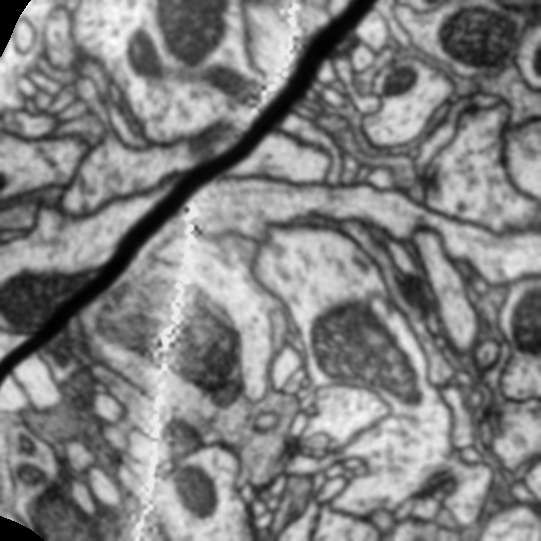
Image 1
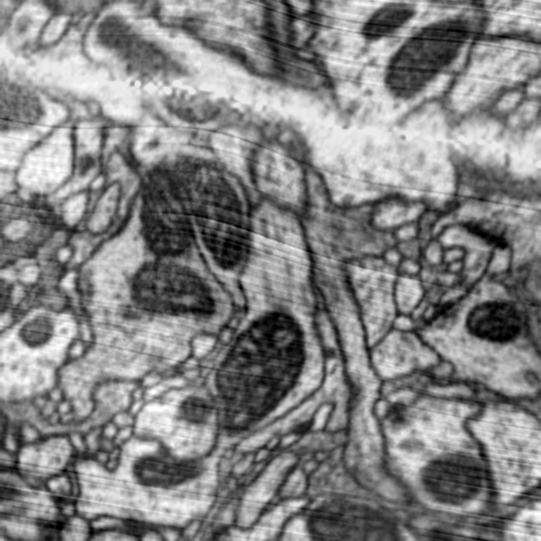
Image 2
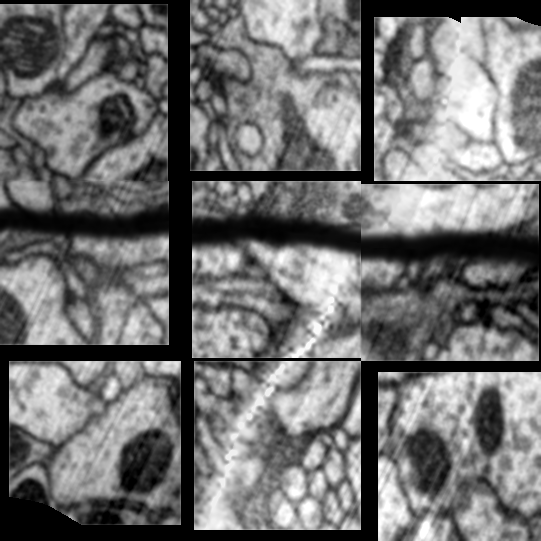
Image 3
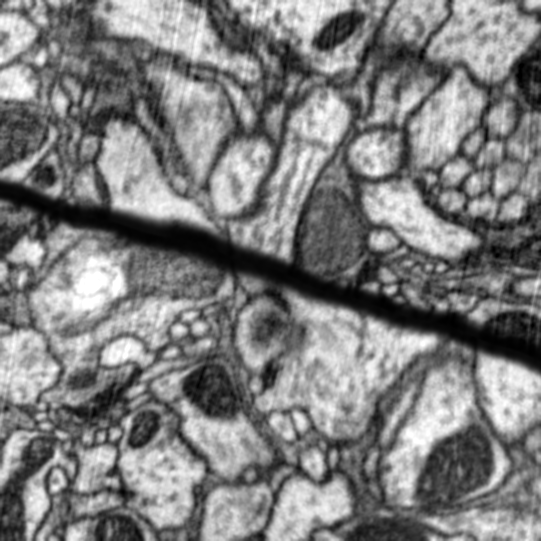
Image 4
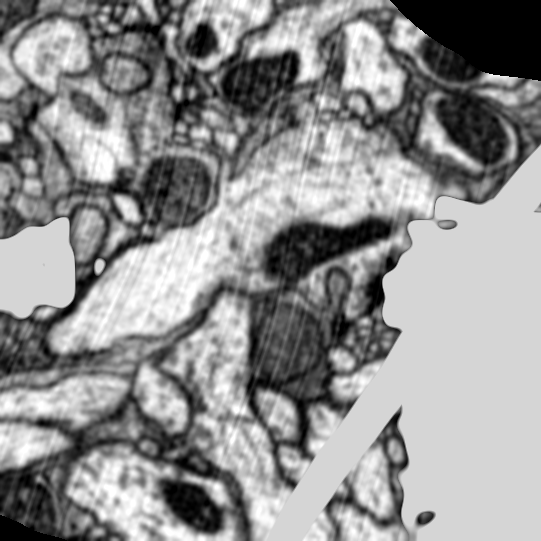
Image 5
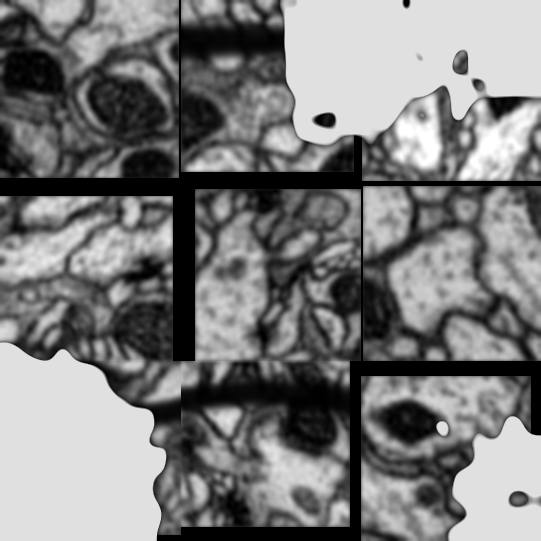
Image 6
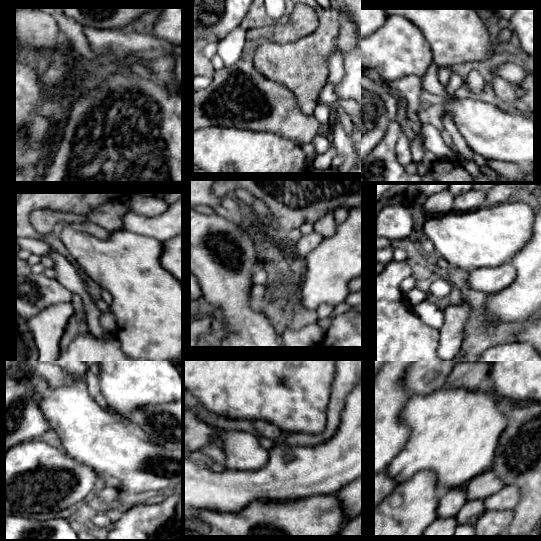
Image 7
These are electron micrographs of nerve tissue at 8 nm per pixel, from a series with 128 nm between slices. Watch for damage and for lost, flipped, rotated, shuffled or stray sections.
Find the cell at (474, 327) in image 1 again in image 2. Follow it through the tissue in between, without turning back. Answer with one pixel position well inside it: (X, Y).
(259, 495)

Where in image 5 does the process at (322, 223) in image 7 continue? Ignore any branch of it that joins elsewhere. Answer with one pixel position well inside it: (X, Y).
(358, 102)

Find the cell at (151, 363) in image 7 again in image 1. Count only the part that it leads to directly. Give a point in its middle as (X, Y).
(534, 151)

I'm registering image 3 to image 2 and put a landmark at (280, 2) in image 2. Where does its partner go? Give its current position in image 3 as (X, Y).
(511, 324)

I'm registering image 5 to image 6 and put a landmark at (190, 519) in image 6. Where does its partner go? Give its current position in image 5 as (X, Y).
(214, 109)

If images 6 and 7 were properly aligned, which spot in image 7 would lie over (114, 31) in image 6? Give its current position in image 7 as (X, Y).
(67, 418)

